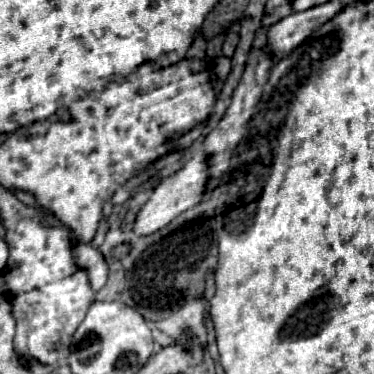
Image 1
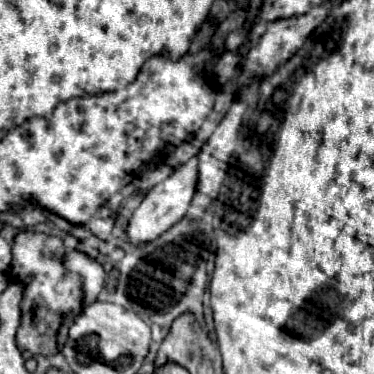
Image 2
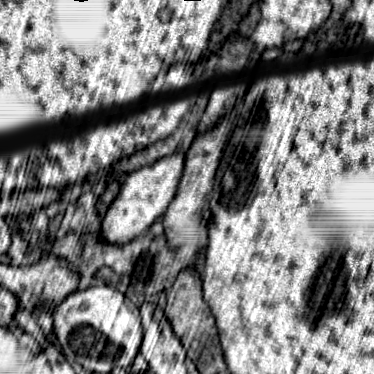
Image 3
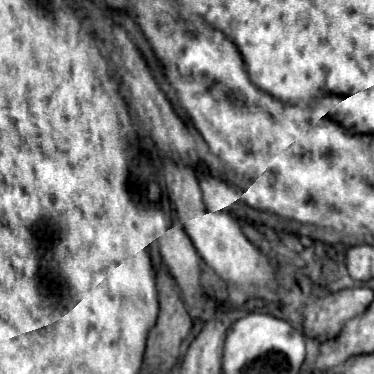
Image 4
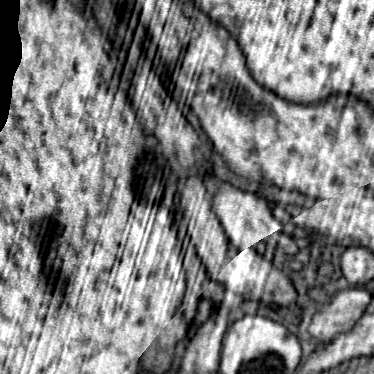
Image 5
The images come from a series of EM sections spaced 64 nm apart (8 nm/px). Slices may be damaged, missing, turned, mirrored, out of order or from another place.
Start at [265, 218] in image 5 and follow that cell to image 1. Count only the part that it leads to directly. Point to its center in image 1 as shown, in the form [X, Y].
[179, 193]

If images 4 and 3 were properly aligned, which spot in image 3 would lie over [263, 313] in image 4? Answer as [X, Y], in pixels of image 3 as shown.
[96, 286]

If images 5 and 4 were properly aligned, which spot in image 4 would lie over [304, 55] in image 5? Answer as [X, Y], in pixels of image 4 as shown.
[300, 57]

